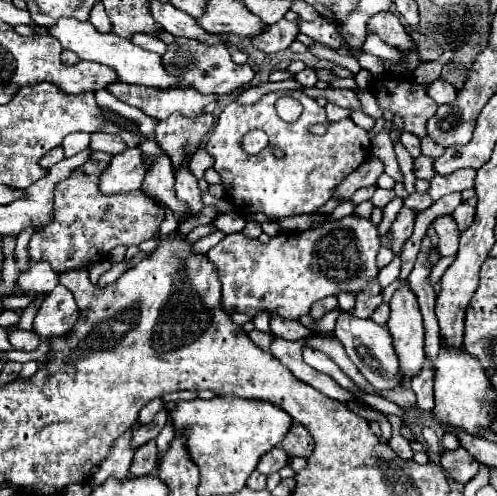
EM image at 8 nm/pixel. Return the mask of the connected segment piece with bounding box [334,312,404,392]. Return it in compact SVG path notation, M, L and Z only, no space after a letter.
M342 312L336 320L336 328L334 328L334 336L344 344L350 360L356 364L356 368L364 374L364 378L378 390L392 390L404 384L402 372L398 370L398 356L394 356L394 348L392 348L392 338L390 332L384 326L378 326L376 322L372 322L370 318L362 320L356 318L348 312Z

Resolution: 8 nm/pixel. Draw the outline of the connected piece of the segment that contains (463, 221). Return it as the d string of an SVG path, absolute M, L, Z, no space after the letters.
M464 202L452 212L452 216L454 216L454 222L458 224L458 230L464 232L466 228L470 228L470 222L474 222L474 206Z

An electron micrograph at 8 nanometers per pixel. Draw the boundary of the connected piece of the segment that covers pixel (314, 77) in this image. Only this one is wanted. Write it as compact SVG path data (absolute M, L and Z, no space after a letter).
M304 68L304 70L298 72L294 78L296 78L298 82L302 82L304 86L314 86L314 84L318 82L318 74L316 74L314 68Z

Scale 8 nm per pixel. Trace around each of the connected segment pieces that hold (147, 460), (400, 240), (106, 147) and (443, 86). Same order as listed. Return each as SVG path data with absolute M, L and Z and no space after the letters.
M150 440L150 442L142 444L134 452L134 460L132 460L132 466L130 466L130 474L134 478L148 476L148 474L152 474L156 470L156 464L158 464L158 448L156 448L156 442Z
M402 208L396 216L396 220L392 222L390 226L390 250L400 256L402 250L404 250L404 244L406 240L412 236L412 230L414 230L414 222L416 222L416 212L410 210L410 208Z
M96 132L90 140L90 148L100 150L100 152L110 152L110 154L118 154L126 148L124 140L118 134L104 134L104 132Z
M436 80L432 82L428 88L426 88L426 94L430 94L430 98L436 102L436 104L452 104L456 100L456 88L446 82L446 80Z

